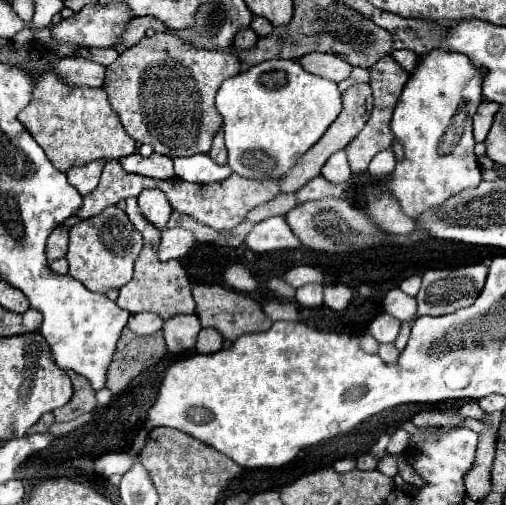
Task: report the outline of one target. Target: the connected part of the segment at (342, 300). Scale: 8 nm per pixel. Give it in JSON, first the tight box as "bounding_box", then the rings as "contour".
{"bounding_box":[323,285,351,309],"contour":[[[325,285],[325,299],[323,303],[331,309],[345,309],[349,305],[349,299],[351,299],[351,291],[349,287],[345,285]]]}

